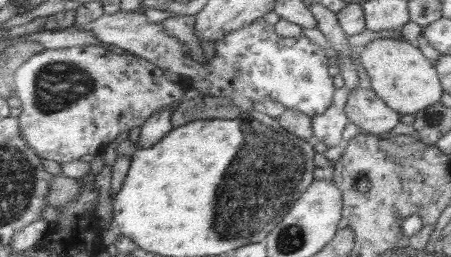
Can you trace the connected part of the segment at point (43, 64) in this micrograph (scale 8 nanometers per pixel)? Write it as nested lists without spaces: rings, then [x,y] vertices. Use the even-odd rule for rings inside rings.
[[[83,45],[79,47],[71,47],[68,49],[46,49],[43,53],[33,57],[30,61],[27,61],[23,65],[16,76],[17,81],[17,95],[22,101],[22,115],[19,117],[20,125],[22,126],[22,136],[29,142],[29,145],[33,149],[37,150],[37,153],[45,159],[52,159],[56,162],[67,163],[75,161],[85,157],[85,155],[93,155],[102,153],[105,148],[117,139],[121,133],[125,131],[131,131],[133,127],[142,127],[155,116],[155,113],[165,109],[173,103],[177,103],[179,100],[184,100],[185,89],[178,85],[178,83],[172,83],[167,79],[167,71],[161,69],[161,67],[155,65],[154,62],[148,61],[143,57],[133,55],[121,55],[119,53],[113,53],[109,49],[105,49],[103,45]]]

